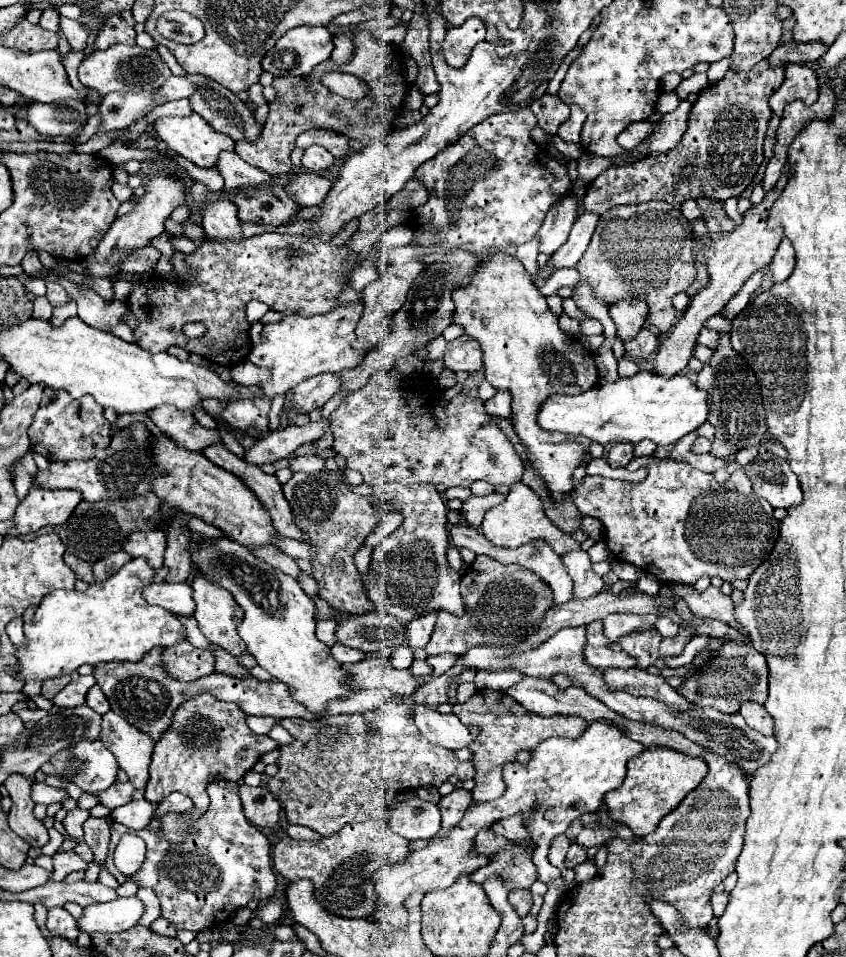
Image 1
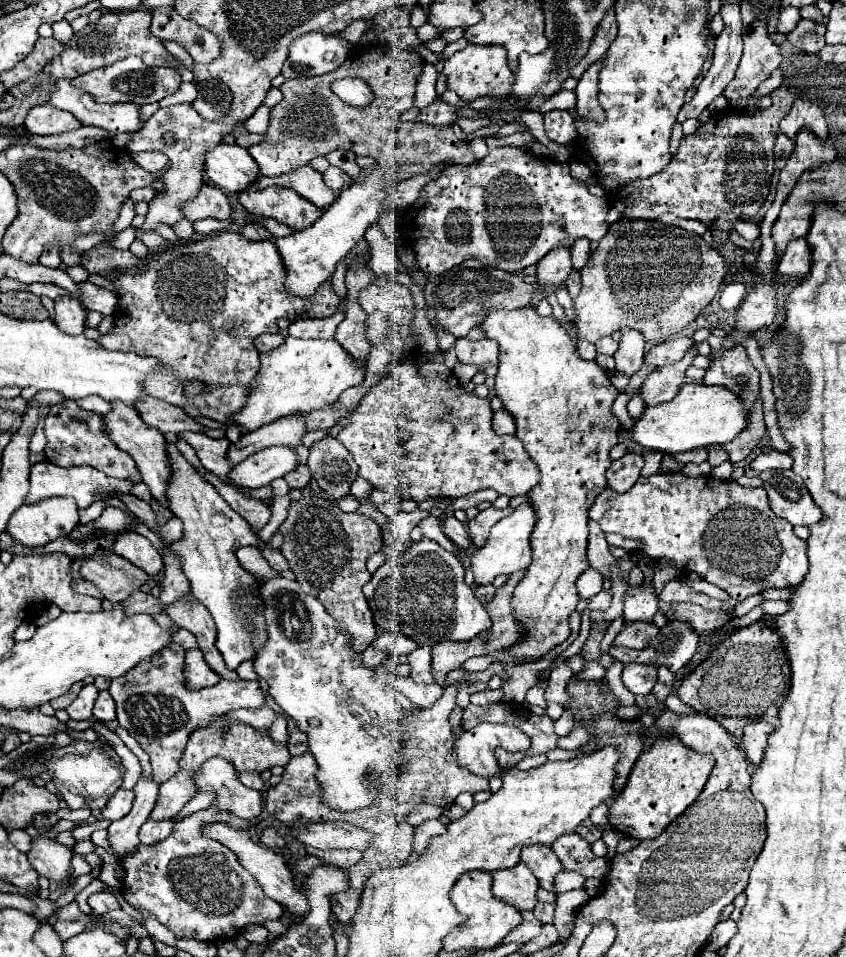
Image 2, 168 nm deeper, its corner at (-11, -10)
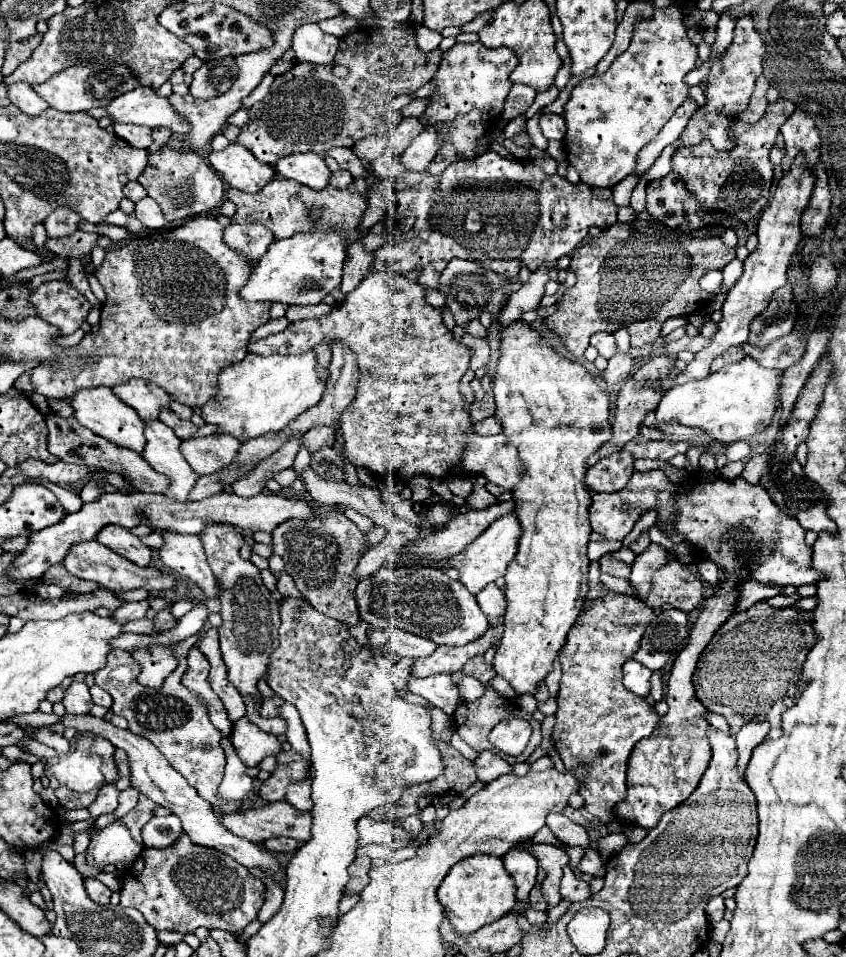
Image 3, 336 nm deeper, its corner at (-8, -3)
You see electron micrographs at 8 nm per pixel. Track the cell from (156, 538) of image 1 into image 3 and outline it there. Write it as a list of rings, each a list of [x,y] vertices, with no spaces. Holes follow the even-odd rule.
[[[104,526],[96,540],[100,544],[104,544],[106,548],[114,550],[116,554],[128,558],[130,562],[136,562],[138,566],[148,566],[150,558],[152,558],[152,550],[146,548],[138,536],[134,536],[132,532],[128,532],[122,526]]]

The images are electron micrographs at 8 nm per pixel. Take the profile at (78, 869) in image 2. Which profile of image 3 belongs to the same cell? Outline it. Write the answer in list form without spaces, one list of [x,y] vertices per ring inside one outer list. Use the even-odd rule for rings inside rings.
[[[114,822],[92,836],[88,850],[76,856],[74,866],[84,878],[96,878],[108,864],[114,864],[118,870],[128,870],[140,852],[142,844],[134,842],[126,826]]]

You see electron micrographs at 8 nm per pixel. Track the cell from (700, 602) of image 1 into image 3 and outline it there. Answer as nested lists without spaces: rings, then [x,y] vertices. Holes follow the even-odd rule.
[[[675,558],[654,572],[652,592],[646,604],[660,608],[666,602],[676,610],[692,612],[692,608],[698,608],[704,600],[702,588],[700,580],[692,580],[692,570]]]

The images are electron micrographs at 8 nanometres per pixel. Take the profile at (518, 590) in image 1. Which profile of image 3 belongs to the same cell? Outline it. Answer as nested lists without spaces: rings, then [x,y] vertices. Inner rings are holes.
[[[500,622],[498,628],[490,628],[482,638],[478,638],[470,644],[464,644],[464,646],[438,646],[432,656],[416,658],[412,668],[410,668],[410,674],[414,678],[426,678],[426,676],[432,676],[432,674],[438,674],[438,672],[454,674],[454,672],[462,670],[462,666],[470,658],[474,658],[478,654],[484,654],[490,648],[490,644],[498,644],[500,634],[502,634],[502,622]]]

